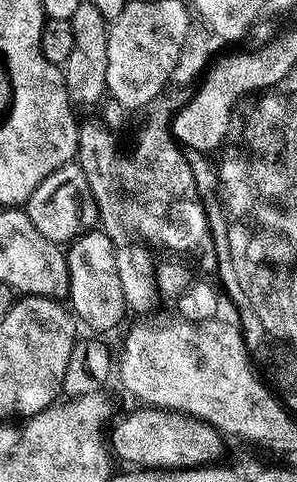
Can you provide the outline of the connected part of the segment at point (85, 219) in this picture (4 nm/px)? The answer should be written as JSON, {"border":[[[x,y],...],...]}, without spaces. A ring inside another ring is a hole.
{"border":[[[76,161],[64,163],[55,173],[43,177],[35,193],[23,204],[23,210],[37,232],[58,245],[68,245],[98,226],[96,203],[91,199],[83,169]]]}

